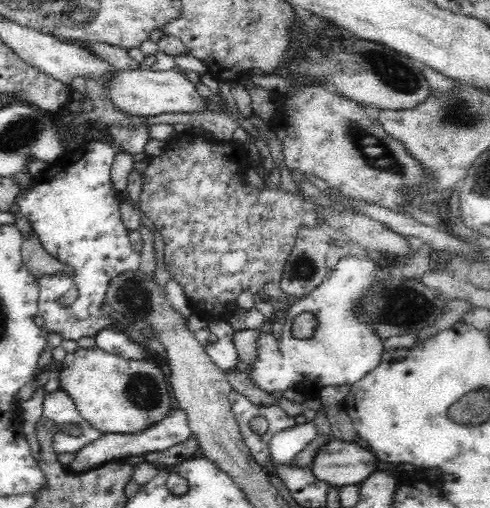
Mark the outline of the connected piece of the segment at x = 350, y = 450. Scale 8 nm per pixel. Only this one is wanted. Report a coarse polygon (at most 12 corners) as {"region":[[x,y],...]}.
{"region":[[331,436],[311,467],[340,489],[376,473],[374,452]]}

